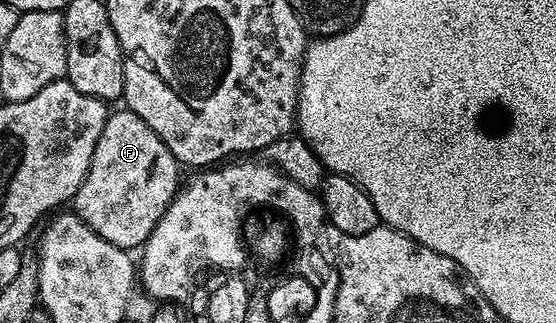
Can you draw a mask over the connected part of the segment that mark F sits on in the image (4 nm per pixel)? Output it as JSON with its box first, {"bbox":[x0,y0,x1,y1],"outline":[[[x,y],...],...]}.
{"bbox":[71,108,179,252],"outline":[[[128,108],[120,109],[114,109],[103,124],[103,132],[91,156],[89,171],[71,206],[96,234],[103,236],[103,240],[115,244],[120,250],[133,252],[144,246],[155,224],[159,224],[163,212],[177,197],[179,163],[177,157],[167,148],[167,144],[163,144],[163,140],[159,140],[159,136],[155,136],[155,132],[151,132],[151,128],[147,128],[147,124],[143,124],[143,120],[135,116],[135,112]]]}

